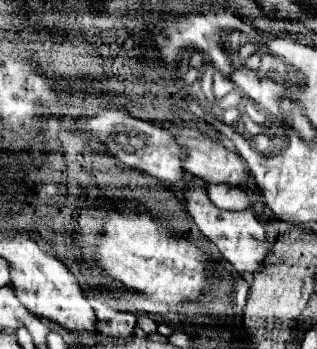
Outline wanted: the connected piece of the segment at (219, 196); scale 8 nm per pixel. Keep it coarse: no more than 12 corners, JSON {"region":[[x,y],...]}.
{"region":[[208,184],[207,193],[222,210],[240,211],[250,204],[244,192]]}

